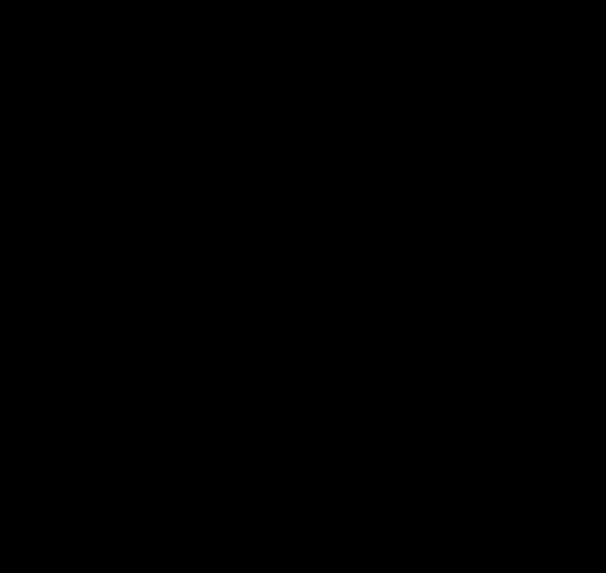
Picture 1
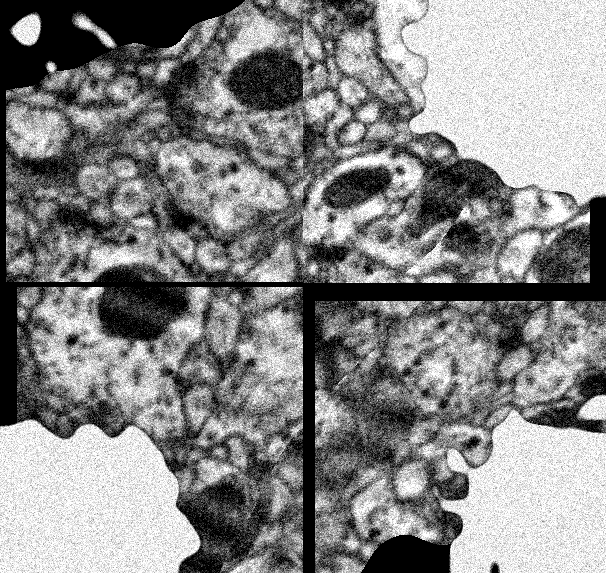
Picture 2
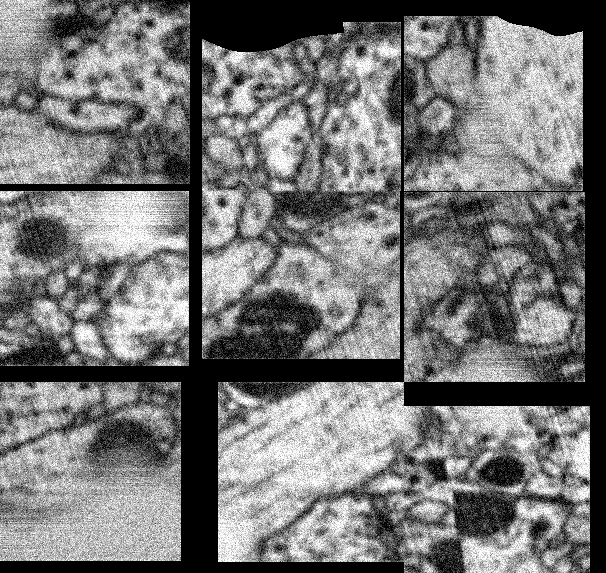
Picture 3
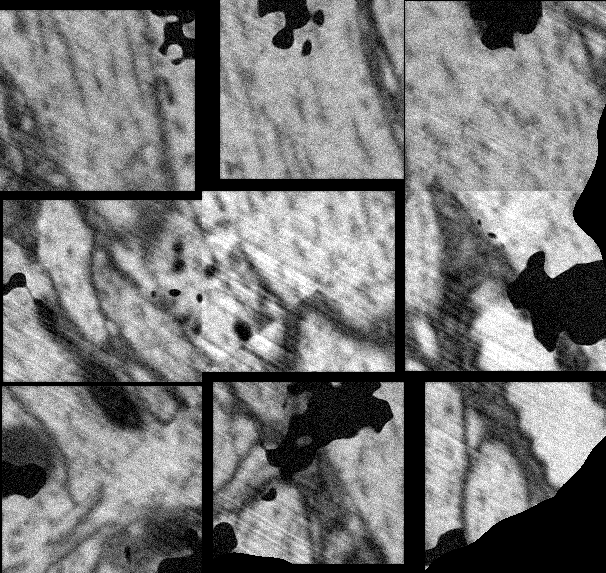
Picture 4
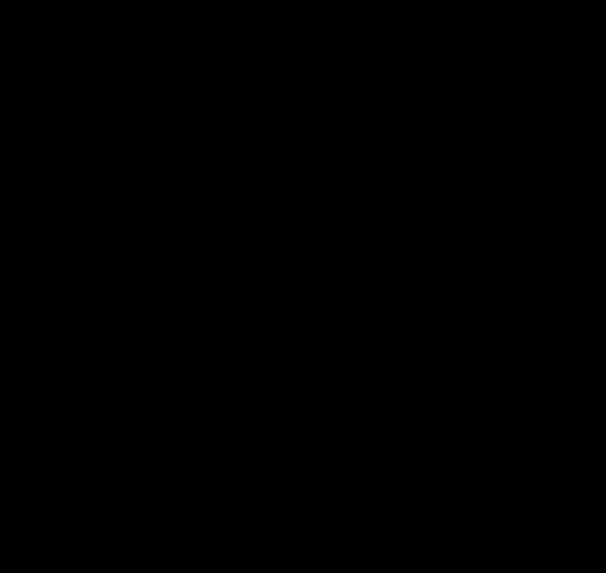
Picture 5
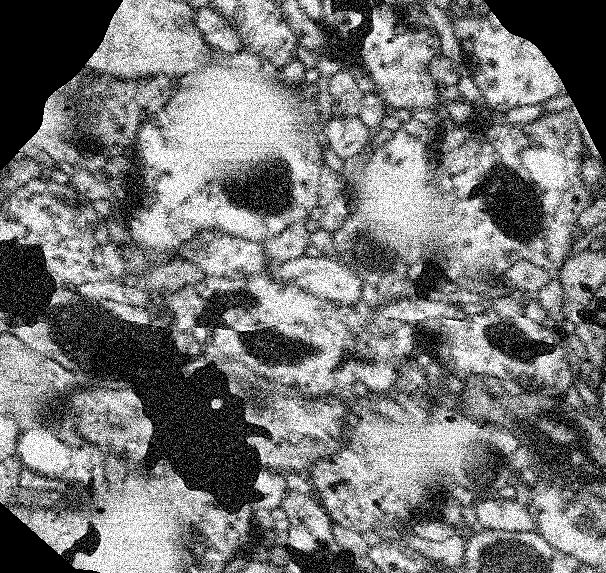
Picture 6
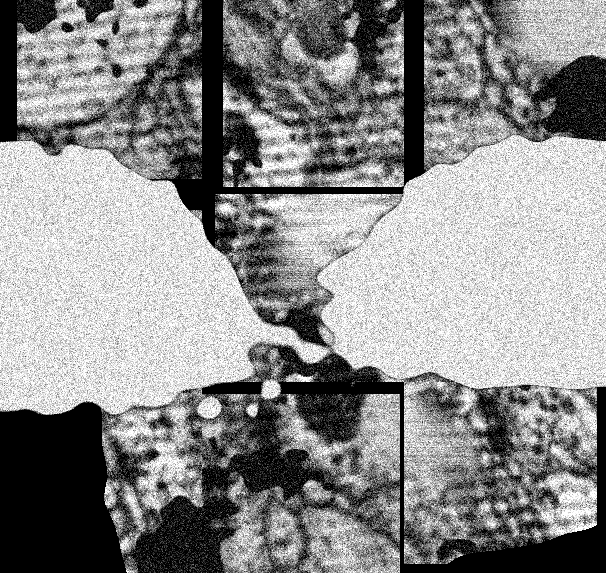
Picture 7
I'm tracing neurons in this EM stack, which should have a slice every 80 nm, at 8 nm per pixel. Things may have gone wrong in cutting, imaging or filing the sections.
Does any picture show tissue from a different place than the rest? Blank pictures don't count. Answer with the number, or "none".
4

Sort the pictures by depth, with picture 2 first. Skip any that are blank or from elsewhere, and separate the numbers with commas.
2, 6, 7, 3

